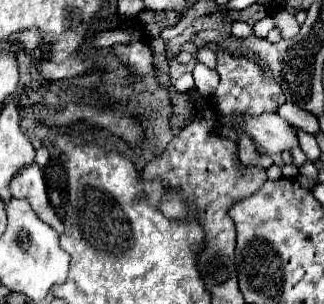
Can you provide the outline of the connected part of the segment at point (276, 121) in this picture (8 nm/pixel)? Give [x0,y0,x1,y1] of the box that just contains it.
[241,112,299,154]

